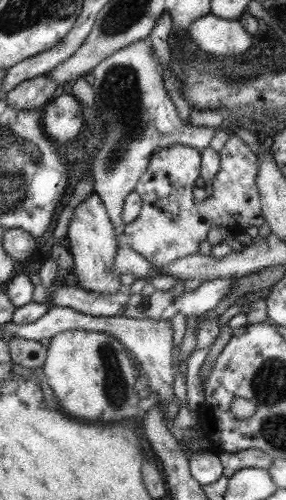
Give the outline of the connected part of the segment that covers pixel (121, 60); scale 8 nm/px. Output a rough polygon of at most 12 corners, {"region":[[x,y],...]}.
{"region":[[148,39],[100,61],[104,129],[90,168],[120,241],[150,155],[201,152],[218,129],[181,122]]}

